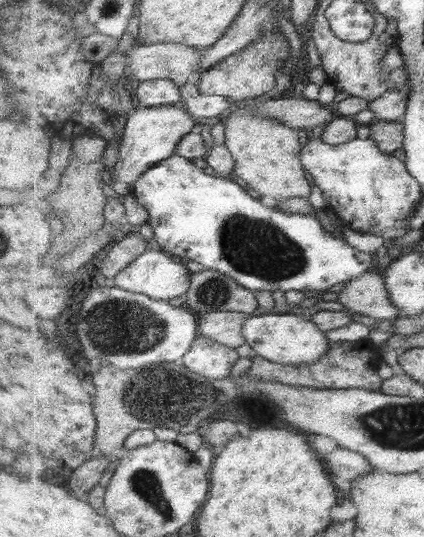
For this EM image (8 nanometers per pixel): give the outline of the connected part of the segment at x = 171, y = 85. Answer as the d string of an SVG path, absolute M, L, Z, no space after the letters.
M154 79L140 82L136 96L140 107L162 106L182 102L179 86L170 79Z

